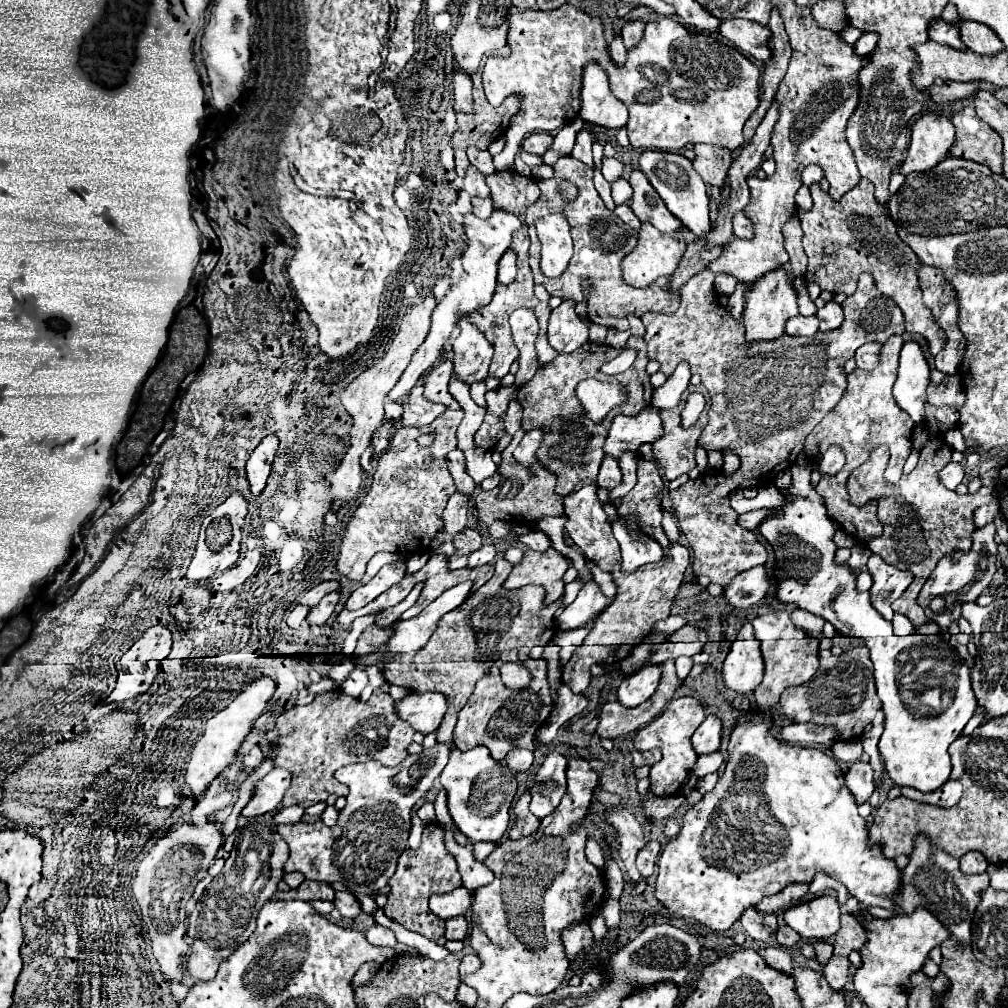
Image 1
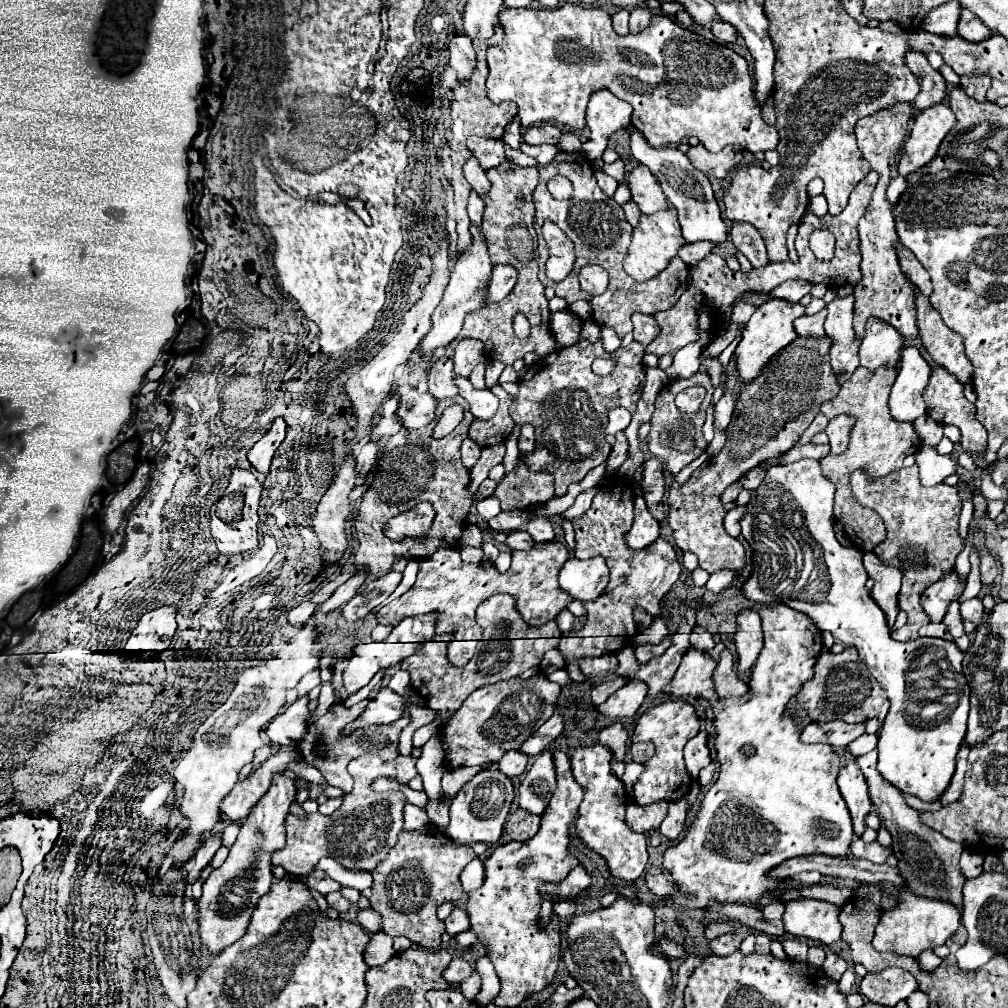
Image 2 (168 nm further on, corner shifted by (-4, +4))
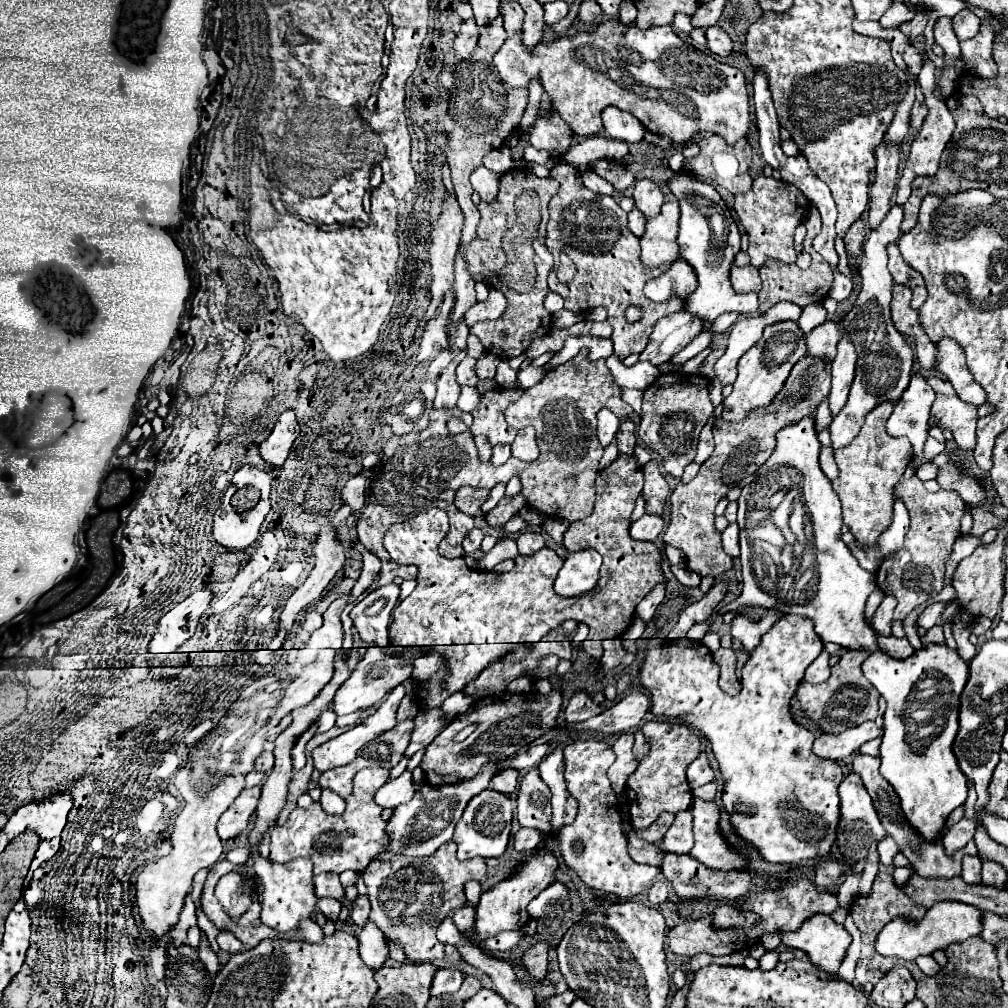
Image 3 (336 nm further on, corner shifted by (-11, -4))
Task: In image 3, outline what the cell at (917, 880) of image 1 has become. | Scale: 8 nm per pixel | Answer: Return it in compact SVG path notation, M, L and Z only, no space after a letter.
M856 755L856 759L852 761L852 767L854 771L862 777L864 781L864 787L868 789L872 801L874 801L874 809L878 811L878 817L882 821L882 827L884 831L896 841L896 845L900 847L900 853L904 853L912 865L912 871L918 873L920 877L926 877L926 879L952 879L952 877L960 877L960 871L962 871L962 857L964 855L974 855L974 843L970 843L968 847L962 847L960 851L956 851L954 855L948 855L944 851L944 845L940 843L940 839L936 841L926 841L910 823L908 819L904 817L904 811L900 807L900 799L896 795L896 791L890 787L890 783L878 773L878 767L880 767L880 757L870 757L870 755Z

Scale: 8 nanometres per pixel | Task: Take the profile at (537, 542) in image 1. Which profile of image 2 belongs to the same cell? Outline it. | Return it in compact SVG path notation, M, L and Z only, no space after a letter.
M511 531L509 535L507 535L507 547L511 547L513 551L527 551L527 549L531 549L535 543L531 541L531 537L529 537L529 533L525 533L525 531Z

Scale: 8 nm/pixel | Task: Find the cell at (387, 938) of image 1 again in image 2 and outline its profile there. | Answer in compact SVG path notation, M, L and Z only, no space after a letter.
M369 907L369 909L359 909L357 921L359 921L359 925L361 925L367 933L377 933L377 931L381 931L381 915L379 915L377 911L373 911L371 907Z

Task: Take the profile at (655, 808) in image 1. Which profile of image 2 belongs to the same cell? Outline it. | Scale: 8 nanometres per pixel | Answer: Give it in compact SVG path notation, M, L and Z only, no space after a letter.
M633 801L627 803L627 813L625 813L625 823L629 829L637 833L645 833L651 829L657 829L667 815L667 801L657 801L653 805L635 805Z

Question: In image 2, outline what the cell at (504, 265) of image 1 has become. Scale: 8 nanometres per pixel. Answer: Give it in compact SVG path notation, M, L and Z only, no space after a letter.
M495 265L487 287L487 303L501 301L505 295L509 295L515 285L515 279L517 279L517 271L511 265Z

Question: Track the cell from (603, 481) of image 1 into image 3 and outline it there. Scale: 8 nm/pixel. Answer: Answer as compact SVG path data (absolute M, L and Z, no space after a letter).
M628 419L622 423L620 433L616 435L616 443L618 443L618 451L624 455L632 455L634 447L636 447L636 425Z

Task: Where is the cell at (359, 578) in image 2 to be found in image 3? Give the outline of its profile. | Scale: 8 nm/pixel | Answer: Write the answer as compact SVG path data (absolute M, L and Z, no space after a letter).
M364 551L364 553L362 553L362 559L364 559L362 575L360 575L360 579L356 581L356 585L354 585L352 593L350 593L352 599L358 599L358 597L360 597L360 595L374 583L376 575L378 575L378 571L380 571L380 559L378 559L376 555Z

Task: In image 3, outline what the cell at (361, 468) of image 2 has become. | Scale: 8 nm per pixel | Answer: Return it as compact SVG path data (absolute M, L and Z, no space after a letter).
M358 473L354 475L346 487L342 489L342 501L352 507L352 511L358 511L366 503L366 491L370 487L370 473Z

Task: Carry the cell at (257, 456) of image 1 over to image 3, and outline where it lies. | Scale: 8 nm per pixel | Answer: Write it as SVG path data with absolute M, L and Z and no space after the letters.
M292 409L284 411L278 421L276 427L272 429L272 433L264 439L264 443L258 447L260 449L260 457L274 469L282 467L282 463L288 457L288 451L294 443L294 439L300 433L300 425L296 421L296 415Z

